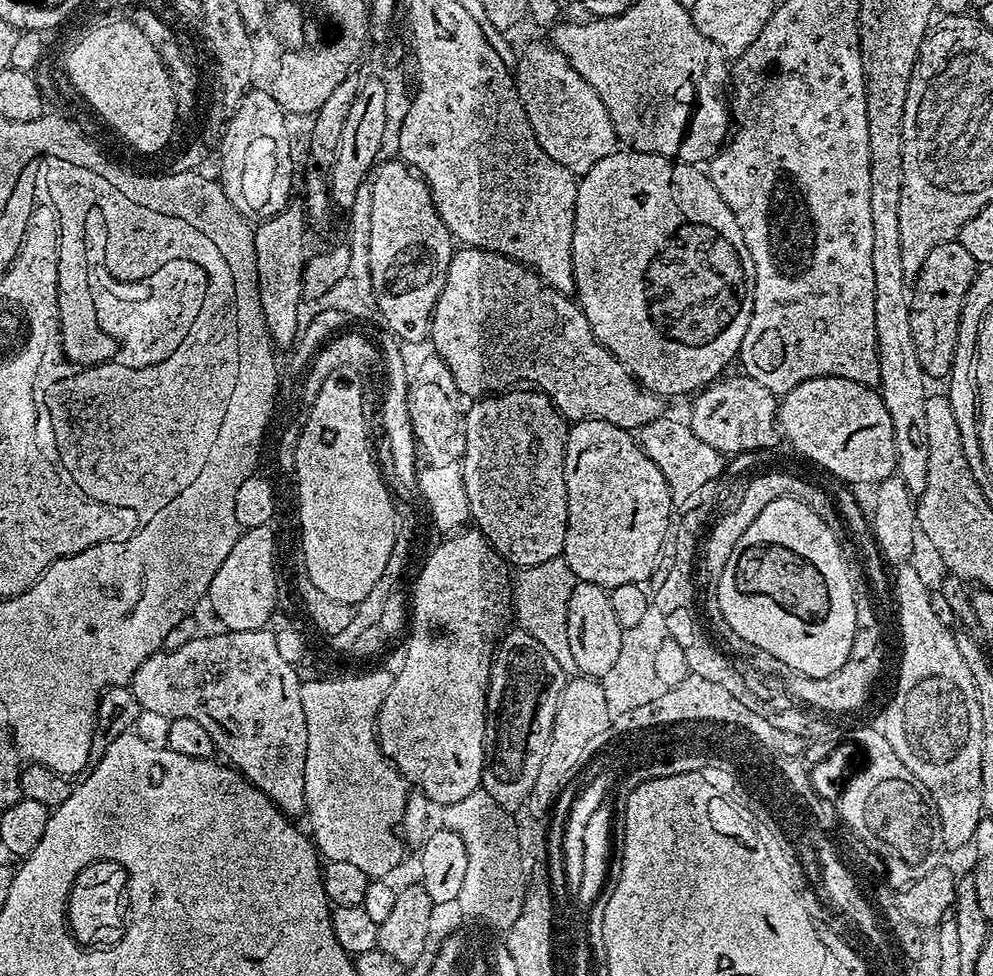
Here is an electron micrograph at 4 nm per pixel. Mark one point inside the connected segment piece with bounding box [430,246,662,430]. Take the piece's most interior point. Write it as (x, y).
(496, 322)

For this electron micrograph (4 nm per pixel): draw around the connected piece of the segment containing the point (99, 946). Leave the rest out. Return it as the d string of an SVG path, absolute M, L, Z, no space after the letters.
M88 862L70 880L72 900L66 900L64 930L72 938L71 949L86 948L90 954L113 952L112 942L122 945L122 938L134 923L134 904L128 902L126 890L132 888L132 874L118 862Z

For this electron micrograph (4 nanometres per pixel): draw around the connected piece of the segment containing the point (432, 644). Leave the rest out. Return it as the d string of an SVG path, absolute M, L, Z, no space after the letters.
M460 530L455 534L449 535L428 557L424 560L424 565L420 568L420 573L416 576L416 585L410 589L410 630L412 626L412 633L408 636L408 653L404 656L404 665L400 668L400 673L397 671L395 673L394 679L392 681L392 688L386 694L386 698L382 702L380 707L380 715L376 718L376 730L378 733L378 739L380 741L380 751L384 753L387 759L391 760L395 764L396 769L400 771L401 776L408 781L409 785L415 786L419 791L423 792L425 798L428 799L433 805L443 806L445 804L453 804L454 802L462 802L462 798L466 798L471 792L477 791L481 787L482 781L484 779L484 766L486 763L486 749L484 746L484 739L486 739L486 730L488 729L488 683L490 682L490 670L492 669L492 657L496 655L496 649L498 647L498 641L501 639L502 633L505 631L506 625L504 625L504 619L510 616L510 605L514 600L514 588L510 583L510 576L508 580L508 571L510 571L509 565L506 563L503 556L499 556L494 550L494 546L483 534L478 530Z

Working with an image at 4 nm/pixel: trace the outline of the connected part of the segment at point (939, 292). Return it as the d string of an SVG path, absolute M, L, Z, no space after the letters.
M959 239L942 242L926 254L926 262L922 262L922 270L915 276L910 288L910 334L914 338L918 362L925 377L932 379L933 376L941 381L951 377L957 363L956 347L962 308L977 273L974 254L970 254Z

